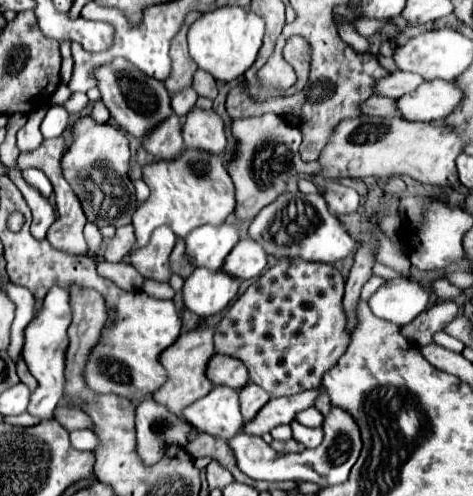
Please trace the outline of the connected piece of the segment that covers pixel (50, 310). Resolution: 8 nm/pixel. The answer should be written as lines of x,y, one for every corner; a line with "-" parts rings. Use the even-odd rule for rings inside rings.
51,287
47,297
43,299
43,309
39,317
35,317
27,329
25,329
25,345
23,345
23,357
27,361
27,367
31,375
37,379
39,387
31,393
31,403
29,403
29,413
41,417
41,419
51,419
59,401
63,399
63,389
65,389
65,351
69,345
67,329
71,325
71,299
69,291
63,287

